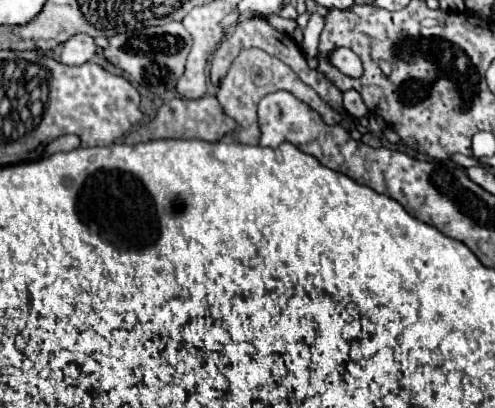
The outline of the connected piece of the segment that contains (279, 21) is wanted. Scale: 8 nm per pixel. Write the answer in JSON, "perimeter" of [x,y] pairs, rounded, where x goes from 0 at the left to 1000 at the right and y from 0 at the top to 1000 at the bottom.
{"perimeter":[[[543,39],[541,54],[568,81],[588,83],[598,69],[596,49],[568,44],[566,39]]]}

